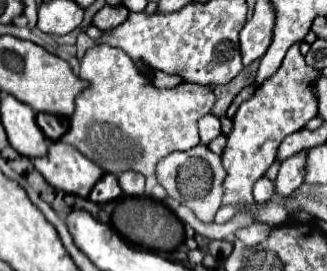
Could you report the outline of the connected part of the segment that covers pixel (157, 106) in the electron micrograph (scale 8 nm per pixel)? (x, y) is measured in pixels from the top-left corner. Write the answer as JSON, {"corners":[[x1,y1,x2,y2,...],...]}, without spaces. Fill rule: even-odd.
{"corners":[[94,45,86,51,82,57,80,67,80,79,88,81,88,87,76,97,76,109,70,119,70,129,62,137,68,145,76,147,82,155,92,159,98,167,102,167,106,173,122,173,122,171,138,171,142,175,152,175,156,163,170,155,172,151,186,151,190,147,196,147,200,143,196,121,210,113,216,97,208,87,196,85,196,83,182,83,174,89,158,89,152,85,148,77,144,77,134,61,118,47,110,45]]}

